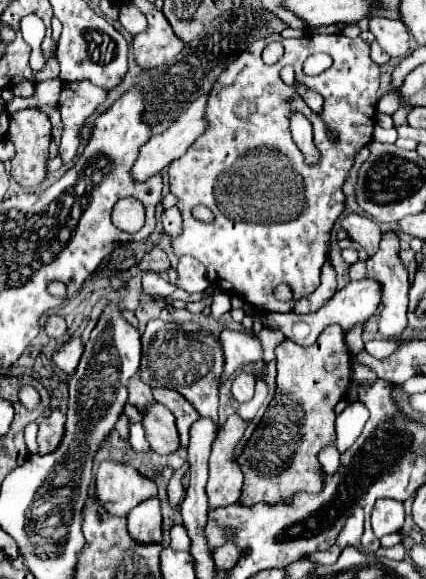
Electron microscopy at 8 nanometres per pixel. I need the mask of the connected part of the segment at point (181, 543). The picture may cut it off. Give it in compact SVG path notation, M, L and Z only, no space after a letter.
M177 524L171 528L171 548L175 550L189 550L191 542L187 538L187 530L183 530L183 524Z

